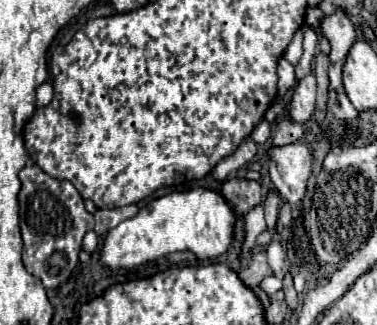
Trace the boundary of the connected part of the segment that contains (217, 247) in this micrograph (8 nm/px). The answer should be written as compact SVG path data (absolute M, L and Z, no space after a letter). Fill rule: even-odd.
M209 189L171 193L147 203L135 217L107 233L101 249L101 265L107 269L137 267L175 251L191 251L197 259L213 259L227 251L233 237L235 217L227 201Z

